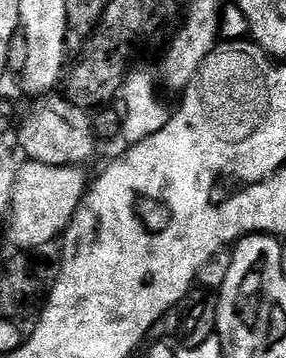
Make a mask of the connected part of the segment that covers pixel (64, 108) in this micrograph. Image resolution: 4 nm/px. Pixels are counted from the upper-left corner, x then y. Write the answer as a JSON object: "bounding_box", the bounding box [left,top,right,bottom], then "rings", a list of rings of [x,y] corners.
{"bounding_box":[19,92,95,166],"rings":[[[59,92],[40,97],[36,102],[39,103],[24,116],[23,123],[19,126],[19,146],[27,153],[26,157],[32,162],[51,166],[70,166],[78,162],[86,164],[95,154],[95,130],[91,127],[90,118],[92,115],[86,109],[75,106],[62,93],[59,95]]]}

